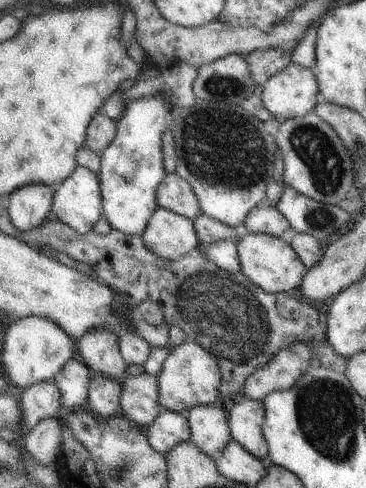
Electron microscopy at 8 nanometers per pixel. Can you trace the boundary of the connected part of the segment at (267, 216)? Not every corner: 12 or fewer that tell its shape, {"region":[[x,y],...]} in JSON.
{"region":[[255,205],[242,230],[282,238],[289,221],[273,205]]}

